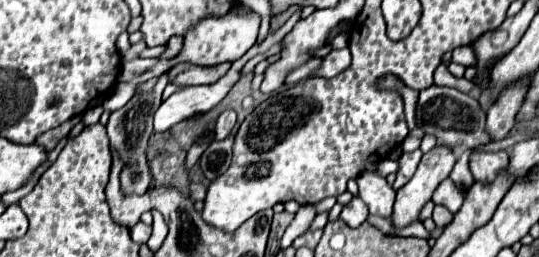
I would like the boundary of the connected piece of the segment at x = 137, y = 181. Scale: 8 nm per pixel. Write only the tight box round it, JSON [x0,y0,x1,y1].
[107,76,169,194]

